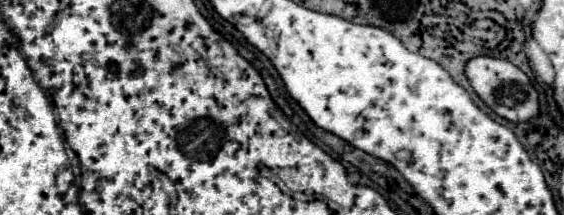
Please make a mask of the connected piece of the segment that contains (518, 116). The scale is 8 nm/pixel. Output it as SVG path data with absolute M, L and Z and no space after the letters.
M483 55L483 57L475 57L473 61L469 61L469 65L465 67L465 75L467 75L471 87L475 89L475 93L499 117L503 117L511 123L525 123L539 115L539 93L533 87L533 83L529 81L529 77L513 63L509 63L505 59L495 59L495 57Z

